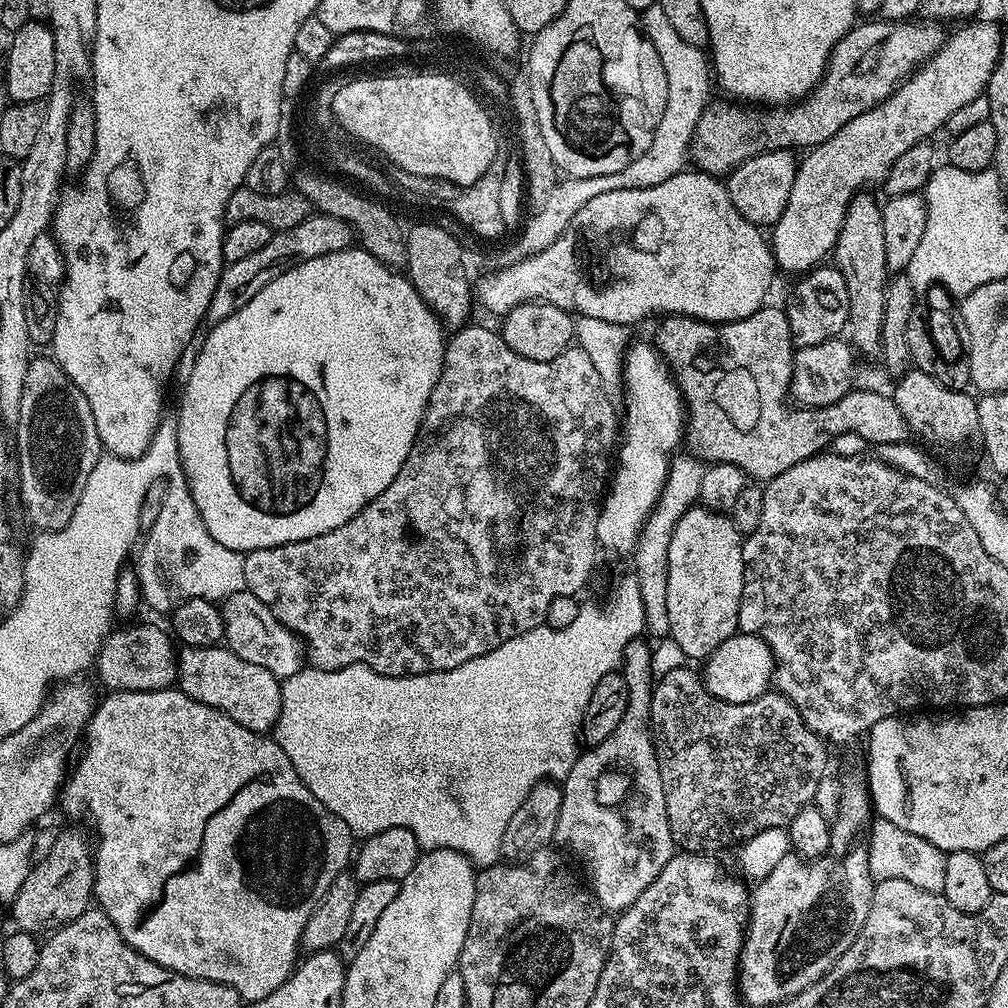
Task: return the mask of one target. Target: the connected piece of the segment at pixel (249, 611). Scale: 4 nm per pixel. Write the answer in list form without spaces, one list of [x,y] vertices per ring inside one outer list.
[[[245,590],[222,601],[222,611],[226,647],[238,654],[238,658],[246,658],[246,662],[254,662],[254,666],[270,670],[270,674],[277,678],[287,678],[300,671],[306,660],[302,641],[271,612],[270,606],[264,605],[254,594]]]

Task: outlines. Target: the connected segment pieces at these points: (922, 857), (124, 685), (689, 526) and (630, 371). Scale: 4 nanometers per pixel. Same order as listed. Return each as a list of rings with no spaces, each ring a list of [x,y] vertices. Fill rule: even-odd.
[[[873,819],[866,837],[868,845],[868,865],[873,881],[904,879],[914,882],[927,892],[943,893],[946,886],[946,853],[938,846],[926,842],[926,838],[918,838],[918,834],[910,834],[902,830],[902,826],[894,826],[894,822]]]
[[[136,624],[133,628],[120,628],[109,631],[104,645],[94,661],[94,669],[105,684],[105,689],[114,692],[134,690],[158,690],[171,688],[176,684],[177,649],[172,649],[174,640],[167,631],[155,628],[152,624]]]
[[[703,506],[690,507],[680,518],[670,540],[668,577],[666,578],[666,610],[669,612],[670,640],[680,647],[684,656],[703,662],[726,638],[735,636],[738,622],[738,606],[744,585],[742,533],[736,529],[731,515],[713,512]]]
[[[633,343],[624,356],[624,396],[628,400],[626,426],[622,436],[628,441],[618,448],[620,465],[615,465],[610,487],[602,500],[596,542],[616,556],[632,554],[640,532],[667,482],[676,447],[686,436],[686,405],[676,378],[656,350],[655,343]]]

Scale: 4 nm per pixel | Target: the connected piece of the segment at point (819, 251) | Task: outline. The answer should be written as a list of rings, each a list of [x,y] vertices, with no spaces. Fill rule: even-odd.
[[[984,20],[981,24],[972,24],[976,22],[968,22],[963,26],[957,27],[960,28],[956,33],[949,35],[945,39],[943,46],[937,52],[935,52],[925,64],[920,65],[911,76],[907,77],[901,83],[900,87],[896,91],[891,92],[887,98],[882,101],[877,108],[871,108],[866,110],[862,114],[858,114],[858,118],[854,118],[850,122],[846,122],[846,126],[842,126],[842,130],[838,130],[838,134],[834,134],[834,138],[826,138],[826,142],[822,142],[818,147],[811,149],[807,153],[808,156],[805,160],[801,159],[796,166],[796,177],[794,178],[794,187],[790,190],[790,202],[786,202],[786,210],[782,210],[782,218],[778,218],[778,222],[771,229],[770,232],[770,251],[773,256],[776,258],[777,269],[781,273],[783,272],[800,272],[796,274],[807,274],[812,271],[813,268],[817,267],[821,263],[820,260],[824,255],[831,253],[835,249],[836,243],[838,242],[838,234],[842,230],[842,222],[846,218],[846,210],[850,206],[850,202],[858,195],[861,190],[867,189],[864,188],[867,184],[876,184],[879,180],[888,180],[894,162],[898,162],[898,158],[903,156],[908,156],[911,153],[911,148],[915,144],[920,144],[923,142],[927,136],[932,136],[935,134],[939,128],[943,129],[947,125],[950,114],[954,114],[954,110],[960,109],[962,106],[966,106],[966,102],[974,102],[974,98],[985,95],[988,83],[992,77],[992,71],[994,66],[998,62],[1000,57],[1000,34],[1002,31],[1001,25],[991,24],[990,21]]]

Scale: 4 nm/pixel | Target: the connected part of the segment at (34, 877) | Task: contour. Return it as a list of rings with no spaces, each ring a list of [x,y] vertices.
[[[61,831],[46,858],[33,863],[22,890],[10,902],[15,927],[40,934],[43,928],[55,929],[69,924],[90,906],[94,896],[94,852],[80,832]]]

